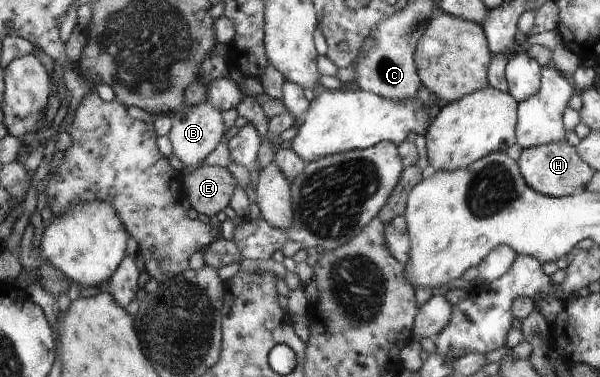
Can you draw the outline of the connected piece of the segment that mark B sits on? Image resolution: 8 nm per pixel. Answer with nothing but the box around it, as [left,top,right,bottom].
[168,101,225,169]

